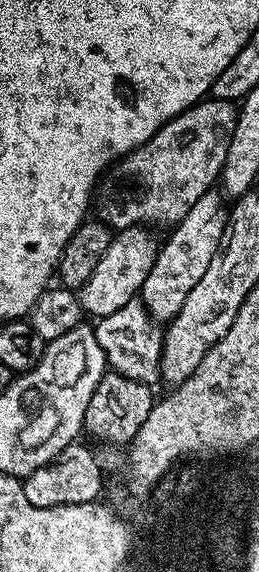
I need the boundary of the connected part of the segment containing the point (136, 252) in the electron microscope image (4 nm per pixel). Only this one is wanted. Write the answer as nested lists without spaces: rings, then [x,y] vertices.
[[[147,227],[122,228],[113,235],[110,246],[106,246],[106,254],[98,258],[98,266],[94,266],[94,274],[78,290],[80,307],[92,318],[106,314],[114,314],[114,310],[122,310],[126,302],[130,302],[139,293],[146,282],[146,274],[156,261],[158,240],[151,236]]]

